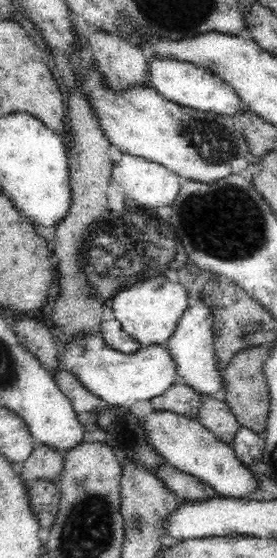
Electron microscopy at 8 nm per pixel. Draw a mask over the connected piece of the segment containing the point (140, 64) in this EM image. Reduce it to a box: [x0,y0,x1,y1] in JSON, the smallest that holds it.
[88,30,148,92]

